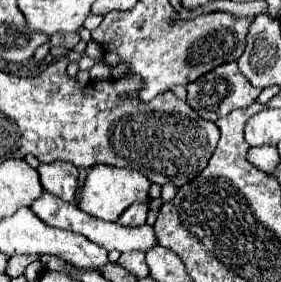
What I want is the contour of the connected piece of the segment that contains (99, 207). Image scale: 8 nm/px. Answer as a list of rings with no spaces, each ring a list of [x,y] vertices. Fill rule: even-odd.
[[[97,164],[97,166],[91,168],[91,172],[89,172],[89,176],[85,180],[85,186],[81,190],[77,206],[83,212],[87,212],[89,216],[95,216],[95,218],[101,218],[101,220],[107,220],[107,222],[117,222],[117,218],[127,210],[129,204],[147,202],[149,186],[151,186],[151,182],[145,176],[141,176],[139,172],[135,172],[135,170]]]

